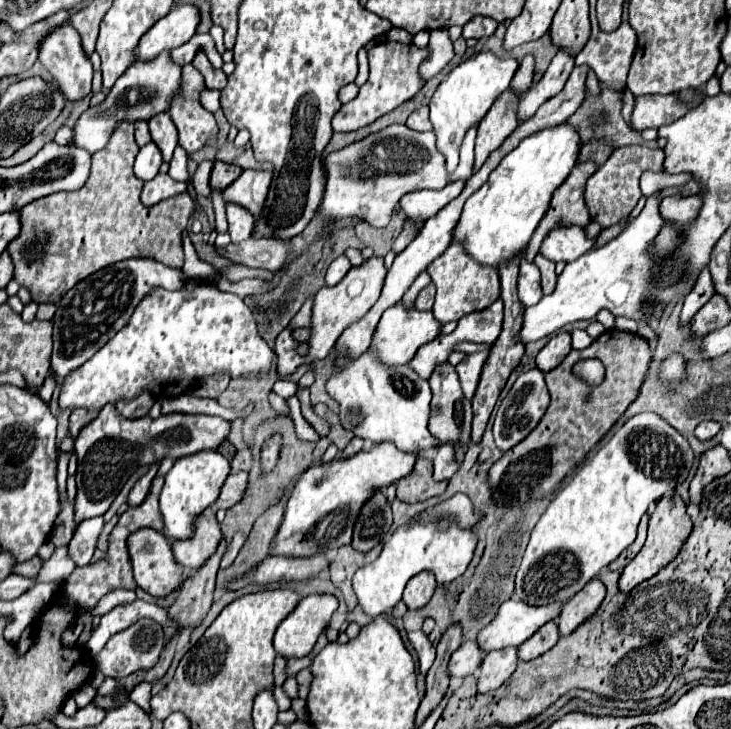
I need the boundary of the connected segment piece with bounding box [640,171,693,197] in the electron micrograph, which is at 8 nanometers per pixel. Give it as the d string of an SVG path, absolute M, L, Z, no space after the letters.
M646 171L640 178L642 196L648 197L659 189L679 186L692 179L693 175L691 175L691 173L669 175L663 172L655 173Z

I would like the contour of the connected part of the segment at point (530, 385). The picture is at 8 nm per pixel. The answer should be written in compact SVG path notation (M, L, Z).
M537 369L521 373L517 377L517 381L513 383L513 387L509 389L507 397L503 399L501 411L497 411L497 415L495 415L493 435L495 435L497 447L501 451L509 451L517 443L521 443L537 427L537 423L545 415L547 407L549 407L549 391L545 391L545 375L541 375L541 371L537 371Z

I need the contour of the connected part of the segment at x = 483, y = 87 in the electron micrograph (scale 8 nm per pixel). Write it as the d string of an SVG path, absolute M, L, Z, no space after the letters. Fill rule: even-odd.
M481 51L455 67L449 77L437 87L431 99L431 123L437 135L437 147L447 159L447 169L455 171L459 163L459 143L471 125L477 125L491 109L493 101L509 87L519 63L515 59L501 59L493 51Z

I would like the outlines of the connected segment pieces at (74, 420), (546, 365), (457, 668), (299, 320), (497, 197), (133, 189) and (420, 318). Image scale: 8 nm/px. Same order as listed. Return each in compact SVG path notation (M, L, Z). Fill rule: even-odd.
M75 409L71 413L71 423L69 423L69 431L71 431L71 437L75 439L77 433L81 431L81 427L85 427L85 423L89 423L89 419L95 419L97 417L97 409L89 411L89 409Z
M557 333L537 355L537 367L543 373L553 371L561 361L569 355L571 343L569 343L569 333Z
M475 641L463 643L449 661L449 675L455 679L463 679L471 673L475 673L475 669L481 665L485 653L479 649L479 645Z
M310 296L287 327L291 329L309 327L311 323L311 309L313 307L313 296Z
M565 121L525 137L505 155L487 183L467 199L453 241L463 241L467 253L483 265L497 267L497 263L513 259L513 255L527 247L535 227L549 209L553 191L561 187L575 167L579 143L577 129Z
M123 121L117 123L107 145L93 155L91 175L81 191L71 193L53 193L45 199L37 199L25 205L21 213L21 235L9 243L9 255L15 265L13 279L21 287L25 287L35 303L57 303L73 283L79 283L93 271L109 267L117 261L147 257L155 259L167 267L181 269L183 267L183 247L181 247L181 231L187 227L187 221L193 213L193 201L187 193L177 199L167 199L157 207L145 207L139 199L143 181L133 175L133 161L139 147L133 139L133 123Z
M399 301L383 313L371 347L377 347L377 351L381 351L381 359L385 359L385 363L405 365L415 357L415 353L421 345L433 341L439 333L441 333L441 323L433 317L431 311L419 311L415 307L407 307L403 301Z

